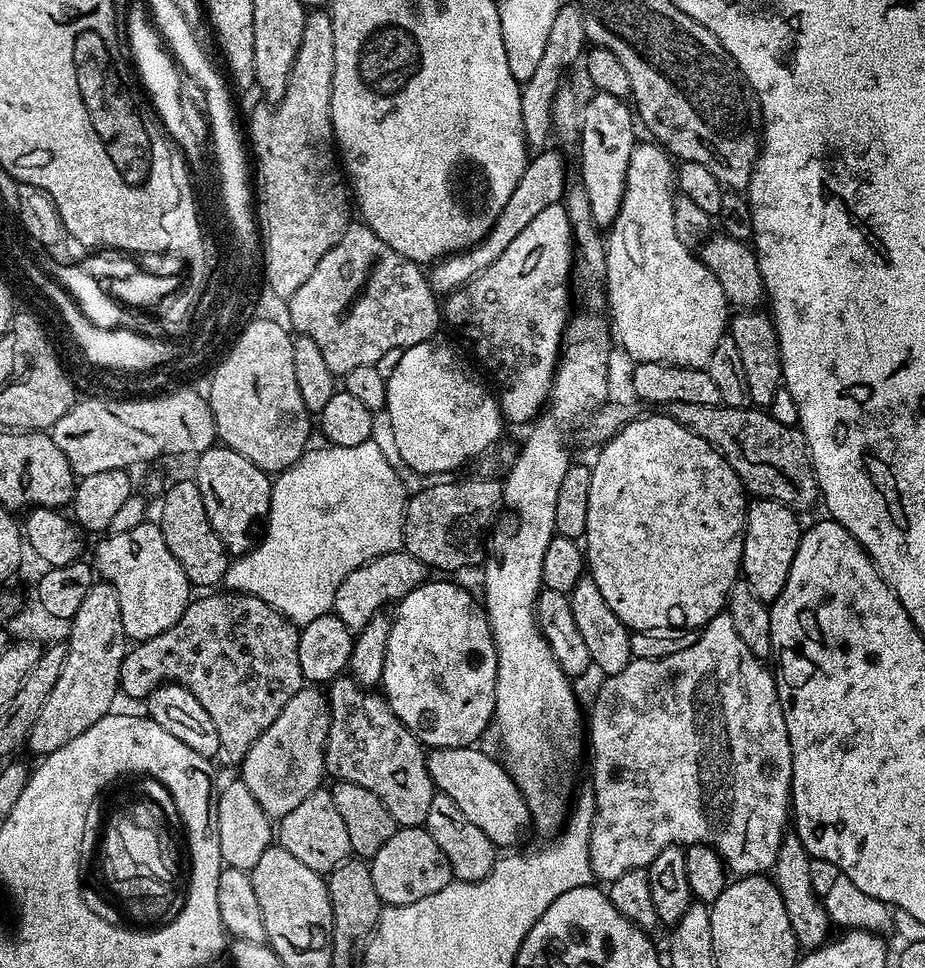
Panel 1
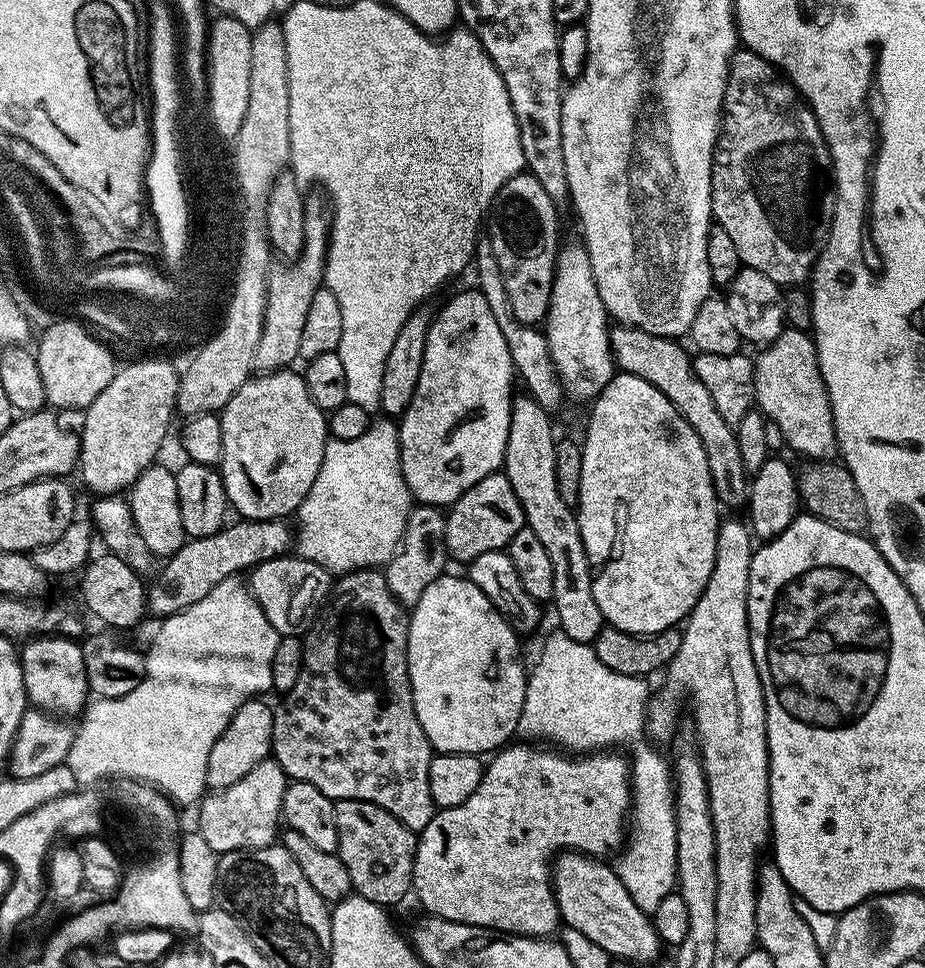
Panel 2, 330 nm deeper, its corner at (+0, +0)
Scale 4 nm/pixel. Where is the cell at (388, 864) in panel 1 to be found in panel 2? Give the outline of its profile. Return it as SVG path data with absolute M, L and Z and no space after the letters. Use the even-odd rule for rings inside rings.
M528 742L516 743L509 743L507 746L499 749L489 759L493 760L487 761L484 777L478 782L474 794L470 794L470 798L466 798L466 802L462 802L453 808L437 810L430 818L430 822L426 822L426 826L418 833L416 857L412 867L411 891L414 893L414 896L416 892L421 906L426 910L425 913L440 916L444 920L453 920L459 924L473 924L479 928L491 928L493 932L501 934L548 938L553 935L552 931L556 927L559 929L562 924L560 911L556 905L556 896L552 890L550 865L553 863L554 857L565 850L575 850L593 858L604 858L607 857L607 852L614 851L613 853L615 853L625 843L626 821L629 819L632 807L630 764L625 757L623 760L622 757L615 756L617 753L612 750L601 750L591 754L575 756L565 754L560 750L553 750L548 746L533 746Z

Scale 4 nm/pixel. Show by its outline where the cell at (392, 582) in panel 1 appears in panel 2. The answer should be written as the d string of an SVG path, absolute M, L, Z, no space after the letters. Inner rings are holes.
M299 554L275 556L273 560L255 565L246 583L252 589L252 597L264 612L270 626L274 626L280 636L303 633L329 599L334 587L334 580L328 569L304 560Z

